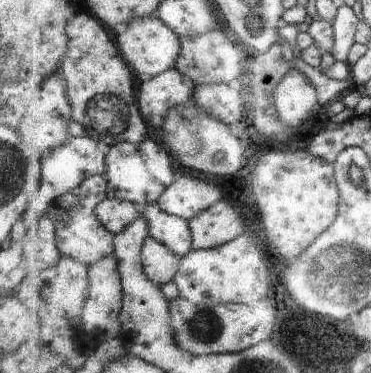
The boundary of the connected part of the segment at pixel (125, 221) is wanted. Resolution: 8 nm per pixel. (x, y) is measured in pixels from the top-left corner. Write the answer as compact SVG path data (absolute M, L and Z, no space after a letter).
M108 197L97 207L97 214L102 223L117 235L125 232L143 213L137 203Z

